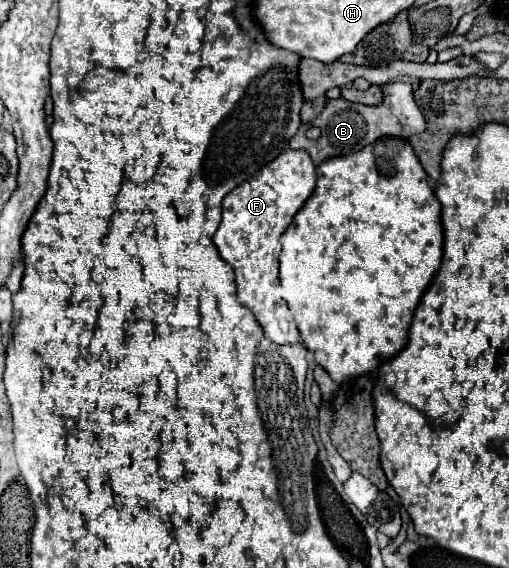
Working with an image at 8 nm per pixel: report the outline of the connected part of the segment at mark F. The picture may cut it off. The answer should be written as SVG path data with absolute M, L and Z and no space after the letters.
M284 150L272 162L262 166L242 184L238 184L222 202L222 222L214 234L214 244L220 256L234 268L238 302L246 304L256 316L266 338L276 344L298 344L298 326L282 306L280 280L278 280L278 256L280 236L294 220L294 214L308 200L316 184L314 164L304 150Z

